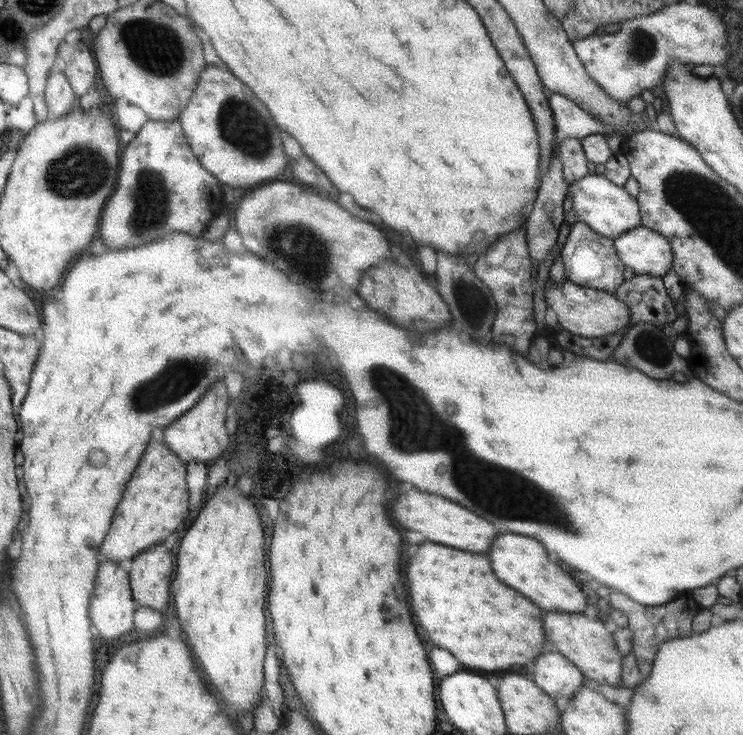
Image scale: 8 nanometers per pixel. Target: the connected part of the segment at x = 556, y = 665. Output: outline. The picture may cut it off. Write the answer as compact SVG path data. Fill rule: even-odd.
M563 652L543 654L543 658L535 662L535 682L555 700L561 696L573 700L583 688L583 678L583 670Z

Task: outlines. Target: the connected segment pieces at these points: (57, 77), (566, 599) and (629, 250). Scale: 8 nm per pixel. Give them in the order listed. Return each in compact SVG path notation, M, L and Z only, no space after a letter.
M49 72L47 84L47 104L51 110L51 120L61 120L75 110L75 88L69 76L63 72Z
M499 534L495 546L491 548L491 558L495 562L495 572L499 574L499 578L503 578L503 582L507 582L509 586L515 586L515 590L531 598L535 604L543 606L543 610L583 614L587 598L581 592L581 586L569 572L565 572L563 566L551 562L547 548L539 540L521 534Z
M637 226L613 240L621 262L635 272L635 276L663 278L673 268L671 242L655 230Z

